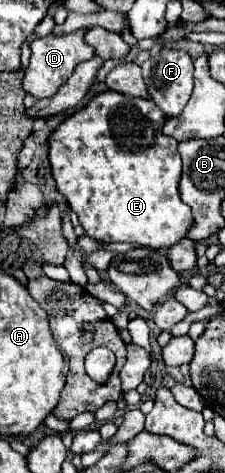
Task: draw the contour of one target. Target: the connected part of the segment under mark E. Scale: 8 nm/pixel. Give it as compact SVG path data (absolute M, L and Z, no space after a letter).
M116 91L98 93L84 109L66 117L48 137L48 159L56 189L64 195L70 209L78 215L86 235L110 243L138 243L148 249L168 249L192 227L192 211L182 203L178 193L178 181L182 173L182 161L178 155L178 141L162 133L164 117L160 121L148 121L136 113L136 105L154 105L152 99L140 99L122 95Z

